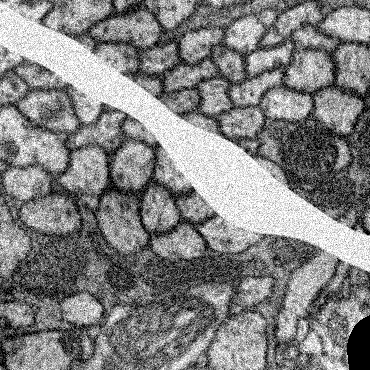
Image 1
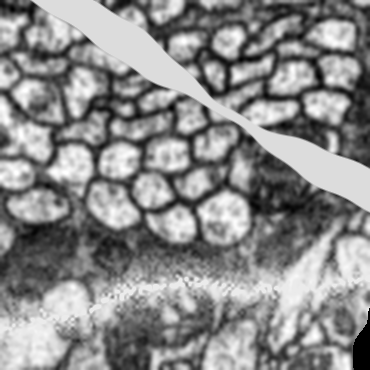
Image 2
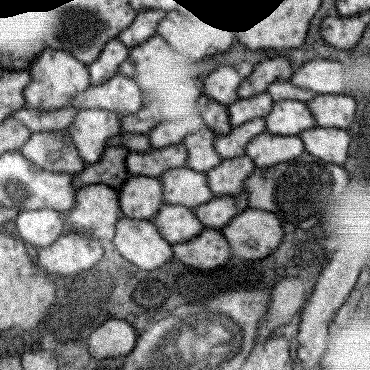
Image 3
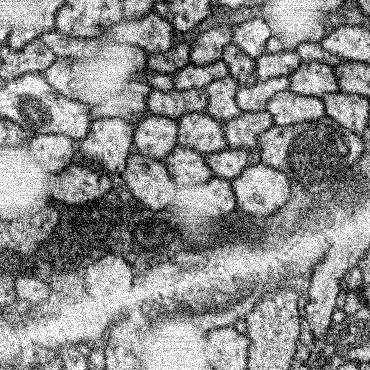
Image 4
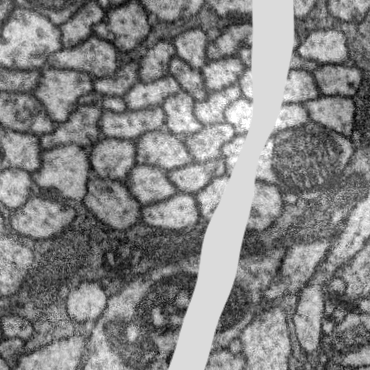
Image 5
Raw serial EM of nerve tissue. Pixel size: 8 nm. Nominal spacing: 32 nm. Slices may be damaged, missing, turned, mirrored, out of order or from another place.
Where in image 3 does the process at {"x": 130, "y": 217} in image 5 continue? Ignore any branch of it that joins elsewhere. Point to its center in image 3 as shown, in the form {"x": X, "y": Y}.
{"x": 140, "y": 242}

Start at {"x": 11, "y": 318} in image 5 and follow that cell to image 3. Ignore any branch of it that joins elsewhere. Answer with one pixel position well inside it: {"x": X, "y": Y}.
{"x": 40, "y": 365}

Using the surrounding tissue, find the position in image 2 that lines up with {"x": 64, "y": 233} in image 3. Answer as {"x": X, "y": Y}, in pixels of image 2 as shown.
{"x": 35, "y": 186}

